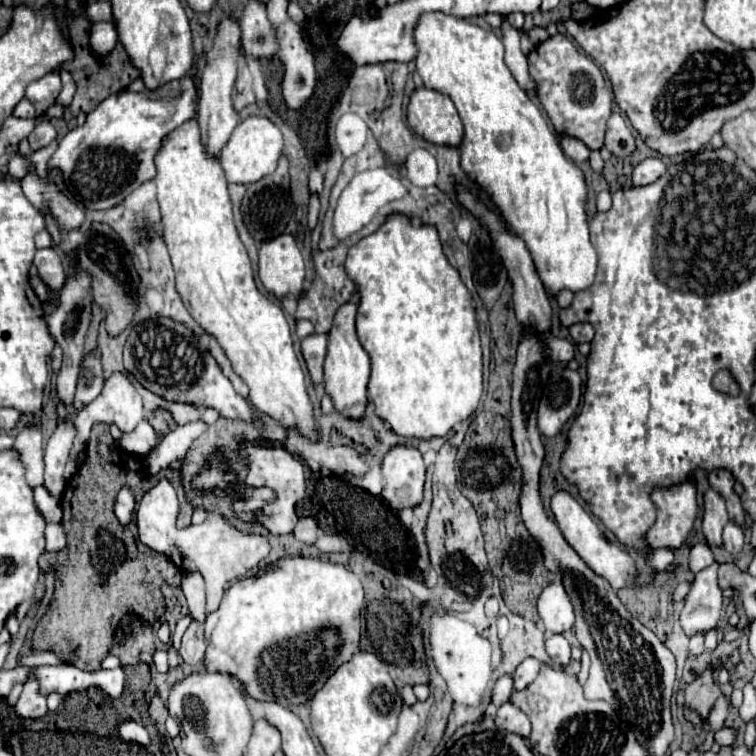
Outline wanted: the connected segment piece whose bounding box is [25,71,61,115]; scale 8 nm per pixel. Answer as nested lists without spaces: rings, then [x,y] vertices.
[[[47,73],[45,77],[33,81],[27,91],[25,91],[25,97],[33,103],[33,107],[37,109],[37,113],[41,115],[47,107],[51,107],[57,99],[61,91],[61,79],[59,79],[59,73]]]

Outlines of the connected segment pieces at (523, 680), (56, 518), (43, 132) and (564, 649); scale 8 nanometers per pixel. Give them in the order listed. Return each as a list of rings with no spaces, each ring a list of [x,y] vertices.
[[[525,659],[525,661],[521,661],[519,663],[519,667],[515,669],[515,673],[513,673],[513,689],[515,691],[521,691],[521,689],[525,689],[529,683],[533,683],[535,681],[535,677],[537,677],[537,673],[539,673],[539,667],[541,667],[541,663],[537,661],[537,659]]]
[[[37,487],[37,489],[35,489],[35,505],[37,505],[41,517],[43,517],[47,523],[59,523],[59,521],[61,521],[59,501],[57,501],[55,497],[51,497],[45,487]]]
[[[41,119],[37,125],[35,125],[35,129],[33,129],[33,133],[29,135],[29,145],[31,145],[31,149],[33,151],[39,151],[39,149],[43,149],[45,145],[49,145],[53,139],[55,139],[55,127],[49,123],[49,119]]]
[[[549,635],[545,641],[545,649],[549,653],[549,657],[559,663],[559,665],[569,665],[571,661],[571,647],[569,641],[563,635]]]

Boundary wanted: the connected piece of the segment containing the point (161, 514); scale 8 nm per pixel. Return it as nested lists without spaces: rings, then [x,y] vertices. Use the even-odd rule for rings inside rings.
[[[161,479],[151,491],[143,495],[137,507],[137,525],[139,525],[141,543],[151,547],[153,551],[167,553],[171,561],[177,567],[181,567],[181,571],[199,571],[203,575],[207,585],[207,611],[211,613],[219,607],[227,583],[243,579],[253,567],[257,567],[269,555],[271,549],[269,541],[263,535],[247,535],[237,529],[231,529],[227,521],[215,513],[209,513],[207,521],[201,525],[189,525],[185,529],[177,529],[175,527],[177,513],[179,513],[179,501],[175,489],[167,479]]]

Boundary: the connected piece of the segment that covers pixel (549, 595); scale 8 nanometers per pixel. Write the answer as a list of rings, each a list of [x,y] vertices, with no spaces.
[[[555,581],[543,589],[543,593],[539,595],[537,607],[547,633],[563,633],[573,627],[573,621],[575,621],[573,605],[561,581]]]

